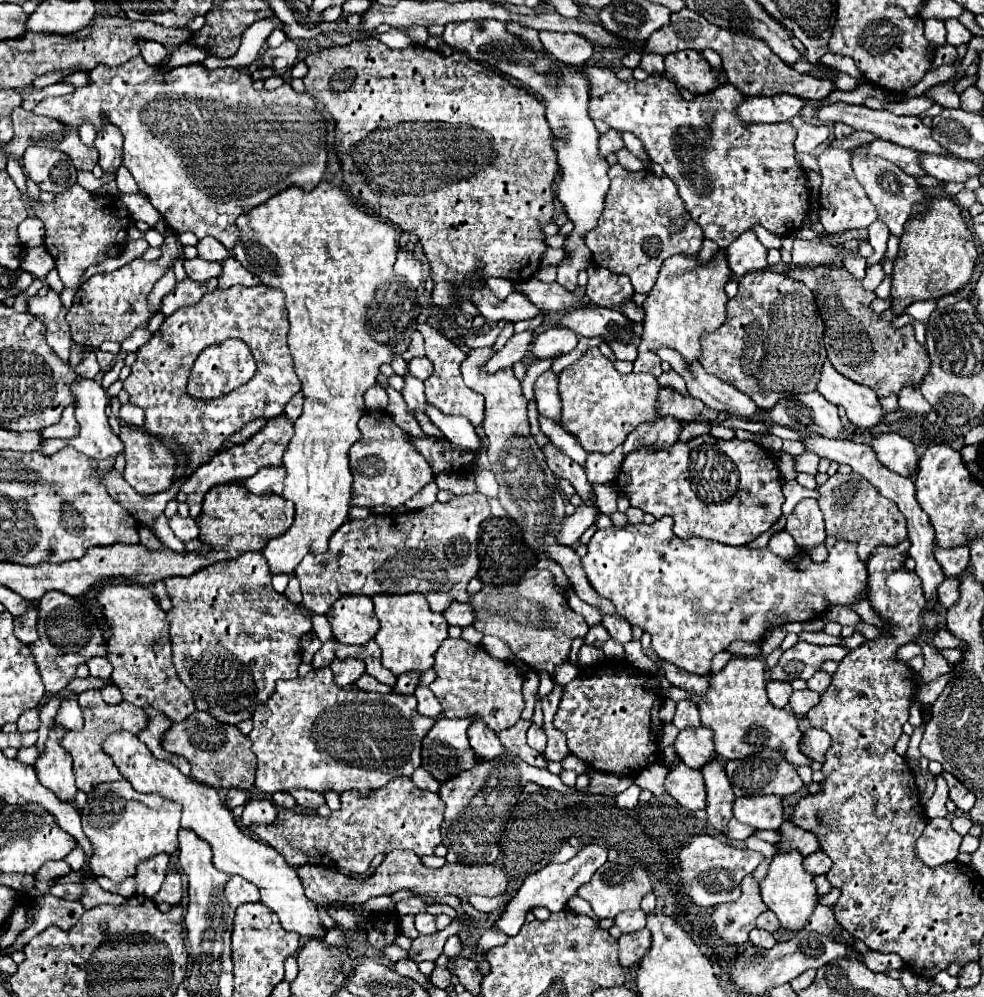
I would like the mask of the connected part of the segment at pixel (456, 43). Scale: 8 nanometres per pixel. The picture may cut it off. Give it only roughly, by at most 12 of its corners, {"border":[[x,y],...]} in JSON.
{"border":[[499,20],[445,26],[451,48],[545,100],[573,232],[557,282],[591,264],[609,164],[589,118],[589,78]]}

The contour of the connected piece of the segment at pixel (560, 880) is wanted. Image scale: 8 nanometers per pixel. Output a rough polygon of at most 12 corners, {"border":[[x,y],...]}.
{"border":[[585,846],[563,864],[525,878],[495,928],[515,936],[535,906],[563,910],[607,862],[607,848]]}

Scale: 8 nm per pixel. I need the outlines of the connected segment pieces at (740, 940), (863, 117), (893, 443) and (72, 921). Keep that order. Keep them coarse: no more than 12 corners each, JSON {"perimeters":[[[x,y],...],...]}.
{"perimeters":[[[743,878],[739,900],[711,916],[719,938],[745,944],[767,910],[759,884]],[[845,102],[821,122],[845,122],[925,154],[951,156],[917,116],[895,116]],[[881,434],[871,448],[885,468],[909,476],[919,462],[915,444]],[[45,894],[33,924],[7,952],[23,949],[49,926],[69,930],[85,910],[79,902]]]}

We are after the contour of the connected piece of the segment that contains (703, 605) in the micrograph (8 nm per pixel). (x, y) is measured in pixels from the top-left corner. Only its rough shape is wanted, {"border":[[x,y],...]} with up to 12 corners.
{"border":[[597,530],[581,564],[651,648],[699,676],[869,592],[855,544],[801,572],[681,540]]}

